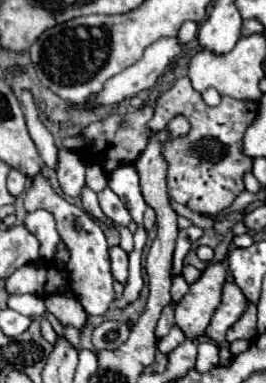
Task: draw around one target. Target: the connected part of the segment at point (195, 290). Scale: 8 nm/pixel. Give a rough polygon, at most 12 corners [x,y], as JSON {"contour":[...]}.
{"contour":[[211,261],[177,303],[187,339],[205,335],[221,303],[224,262]]}

